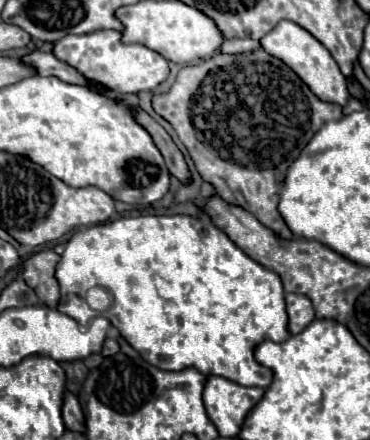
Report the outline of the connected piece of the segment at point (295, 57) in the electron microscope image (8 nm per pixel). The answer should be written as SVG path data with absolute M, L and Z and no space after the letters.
M279 21L273 31L269 31L261 41L261 47L265 51L269 51L269 55L281 59L287 67L291 67L299 79L321 99L327 103L337 103L337 105L345 105L347 99L351 97L347 91L347 79L341 73L339 65L335 63L335 59L331 57L331 53L303 27L299 27L293 21Z

